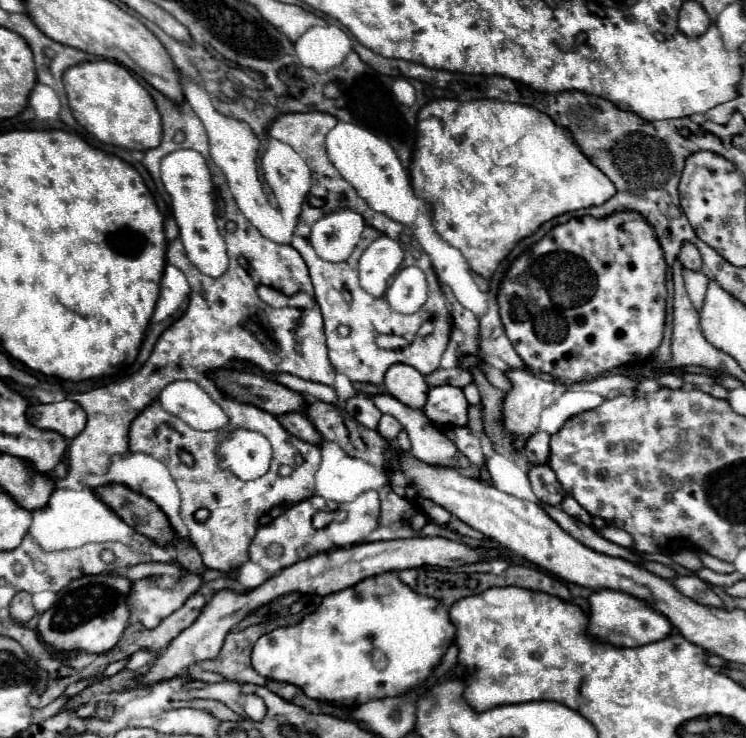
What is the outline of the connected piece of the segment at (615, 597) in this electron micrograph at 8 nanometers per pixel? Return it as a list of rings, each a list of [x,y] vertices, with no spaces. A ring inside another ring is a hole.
[[[619,590],[595,592],[589,598],[589,606],[591,606],[591,610],[589,610],[589,632],[595,638],[605,640],[605,642],[619,646],[619,648],[645,646],[649,642],[663,640],[673,630],[671,622],[661,612],[651,608],[645,600],[635,598],[631,594],[625,594],[625,592],[619,592]]]

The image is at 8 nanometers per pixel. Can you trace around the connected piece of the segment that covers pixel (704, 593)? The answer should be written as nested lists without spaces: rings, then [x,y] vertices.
[[[691,574],[691,576],[675,576],[673,578],[673,586],[685,594],[687,598],[699,602],[699,604],[707,604],[707,606],[717,606],[721,608],[723,602],[721,598],[711,590],[711,586],[707,582],[703,582],[699,576]]]

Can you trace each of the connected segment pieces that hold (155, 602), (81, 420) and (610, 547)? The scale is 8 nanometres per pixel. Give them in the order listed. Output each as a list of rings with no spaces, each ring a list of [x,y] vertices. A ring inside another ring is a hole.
[[[187,572],[175,586],[175,590],[161,590],[153,578],[145,578],[133,584],[133,592],[129,596],[129,608],[137,610],[139,620],[145,628],[155,628],[169,612],[181,608],[181,604],[199,590],[203,584],[203,576],[195,572]]]
[[[69,398],[51,404],[35,404],[27,410],[27,416],[31,424],[35,424],[37,428],[61,432],[69,440],[77,436],[81,428],[85,428],[85,420],[87,420],[85,410]]]
[[[543,504],[543,508],[545,508],[545,512],[547,512],[567,534],[571,534],[575,540],[579,540],[579,542],[585,544],[587,548],[593,548],[593,550],[597,550],[597,552],[601,552],[601,554],[625,558],[625,560],[629,560],[629,562],[637,562],[637,560],[639,560],[639,556],[637,556],[633,550],[621,548],[621,546],[617,546],[617,544],[613,544],[613,542],[601,538],[595,528],[591,528],[591,526],[587,526],[587,524],[581,524],[579,520],[573,520],[573,518],[571,518],[569,514],[565,514],[559,506],[547,506],[547,504]]]

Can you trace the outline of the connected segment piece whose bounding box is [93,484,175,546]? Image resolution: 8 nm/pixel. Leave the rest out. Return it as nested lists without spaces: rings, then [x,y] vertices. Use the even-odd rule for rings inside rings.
[[[123,484],[97,486],[93,488],[93,492],[135,532],[151,538],[161,546],[167,546],[175,540],[175,534],[169,528],[169,520],[165,520],[165,514],[157,508],[157,504],[141,496],[139,492],[133,492]]]

